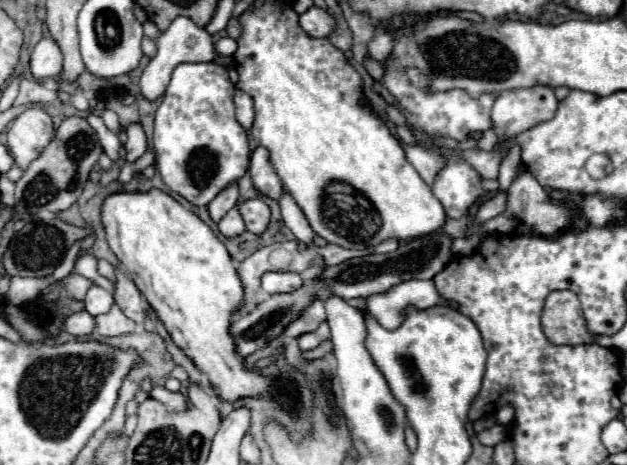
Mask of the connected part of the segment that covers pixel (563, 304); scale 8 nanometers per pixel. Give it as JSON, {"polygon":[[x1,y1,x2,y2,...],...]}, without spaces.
{"polygon":[[556,290,546,298,542,329,548,340,556,345,570,345,567,334,576,334,576,344,592,344,596,340,596,336,586,330,578,296,570,290]]}

